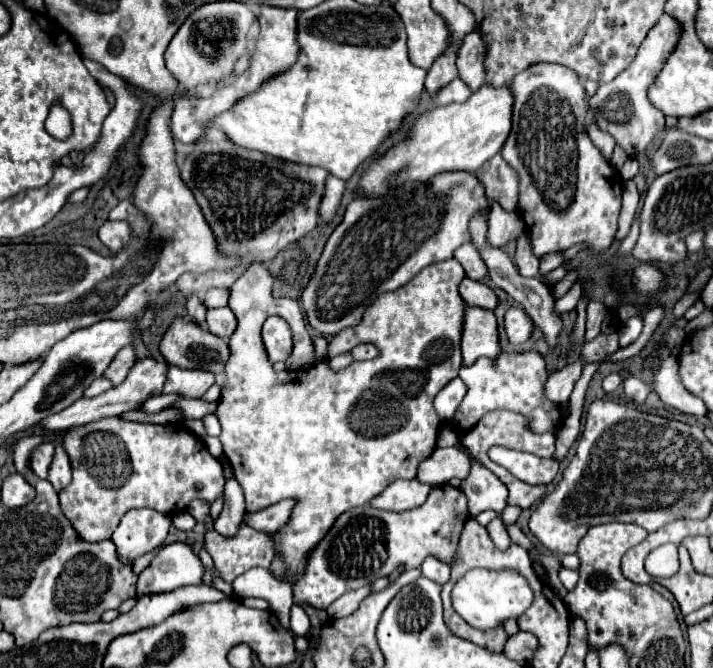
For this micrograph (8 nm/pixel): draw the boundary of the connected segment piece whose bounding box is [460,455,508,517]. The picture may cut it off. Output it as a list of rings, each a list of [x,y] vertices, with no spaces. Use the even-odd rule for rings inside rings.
[[[468,455],[468,459],[470,459],[470,473],[462,481],[460,489],[468,497],[468,507],[472,515],[476,517],[484,509],[494,509],[496,513],[502,513],[506,507],[508,489],[492,471],[484,469],[484,465],[478,463],[472,455]]]

